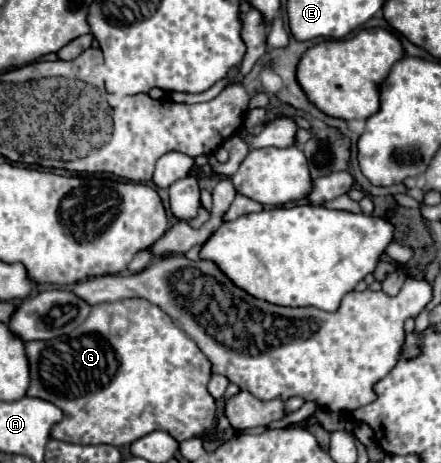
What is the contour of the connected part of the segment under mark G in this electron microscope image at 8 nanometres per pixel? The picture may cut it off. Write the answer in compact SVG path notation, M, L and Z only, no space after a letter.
M123 299L123 301L115 301L115 303L93 305L93 311L85 319L85 323L81 323L81 327L77 327L71 335L63 335L63 337L51 339L51 341L25 343L25 351L27 351L29 375L31 375L31 383L29 383L27 395L45 399L45 401L57 405L63 411L63 421L57 423L55 429L51 429L51 437L53 439L67 441L67 443L79 443L79 445L101 445L101 443L107 443L107 445L121 447L121 445L129 445L129 443L137 441L139 437L151 433L151 431L167 431L173 439L191 439L191 437L203 435L205 431L209 431L213 427L215 409L217 407L215 407L215 399L207 391L207 381L209 381L209 375L211 375L209 359L201 353L197 343L173 323L173 319L167 313L163 313L159 307L151 305L145 299Z

